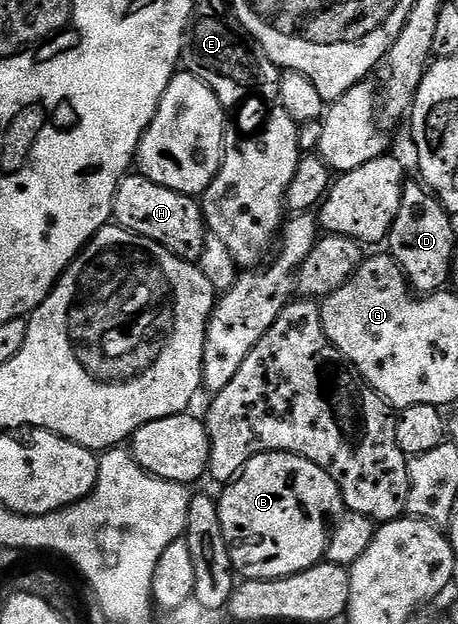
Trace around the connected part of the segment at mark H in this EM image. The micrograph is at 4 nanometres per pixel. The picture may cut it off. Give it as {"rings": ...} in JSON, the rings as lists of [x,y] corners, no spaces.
{"rings":[[[127,175],[115,191],[112,220],[127,231],[151,239],[184,261],[200,262],[207,236],[205,212],[197,197],[188,197],[179,191],[159,187],[143,175]]]}

